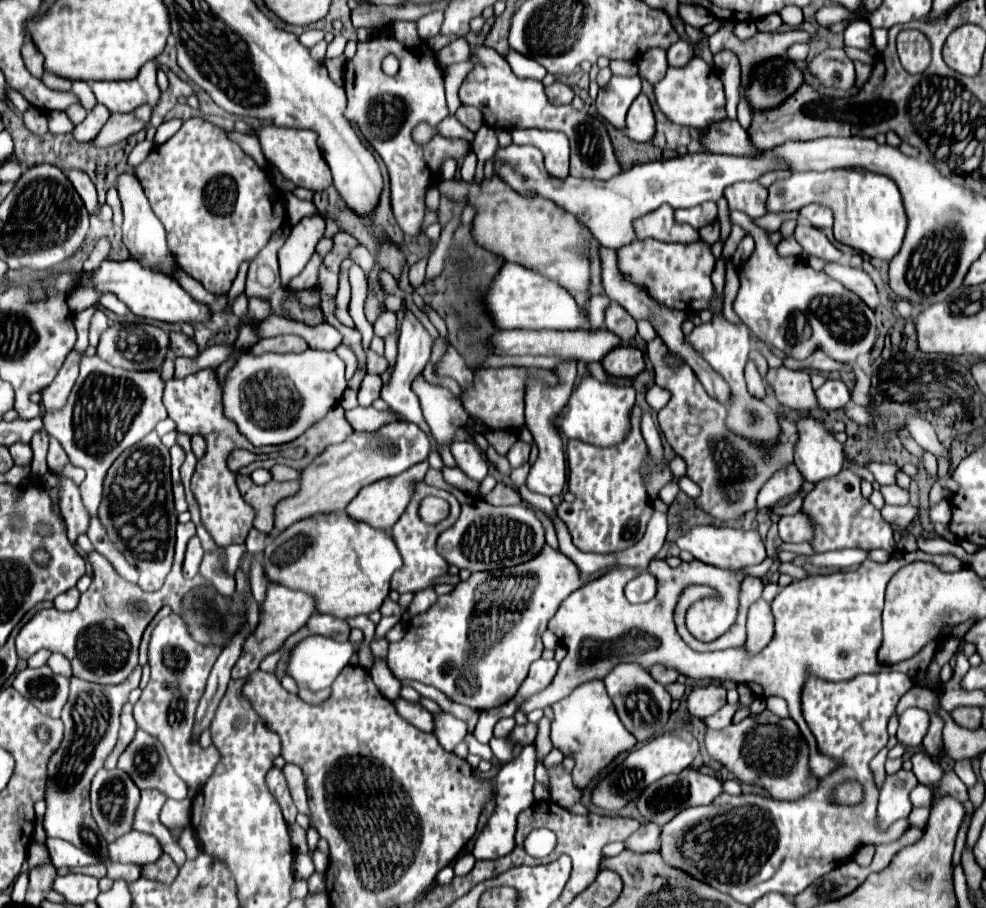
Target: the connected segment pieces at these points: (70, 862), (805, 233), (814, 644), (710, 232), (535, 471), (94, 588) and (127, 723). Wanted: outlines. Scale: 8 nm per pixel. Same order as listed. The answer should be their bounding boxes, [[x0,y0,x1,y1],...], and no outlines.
[[47,838,101,868],[793,222,841,262],[523,550,963,778],[699,220,720,244],[525,362,577,496],[17,524,207,684],[105,702,137,770]]

